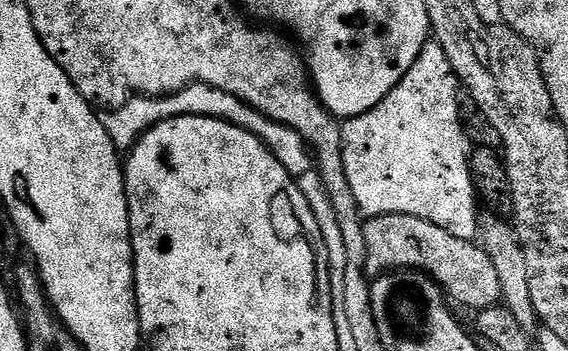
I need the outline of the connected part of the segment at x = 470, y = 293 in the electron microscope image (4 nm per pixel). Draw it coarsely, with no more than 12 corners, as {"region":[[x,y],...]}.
{"region":[[367,218],[368,275],[417,270],[471,312],[500,305],[482,246],[429,220]]}

